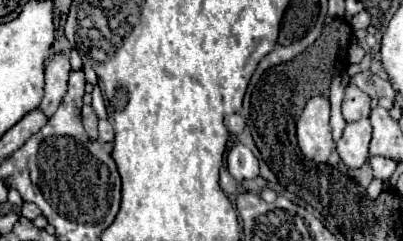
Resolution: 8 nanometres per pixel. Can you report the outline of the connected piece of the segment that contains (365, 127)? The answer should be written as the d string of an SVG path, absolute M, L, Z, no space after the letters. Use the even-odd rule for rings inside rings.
M368 117L346 125L344 135L336 143L336 151L344 161L344 165L362 167L368 161L370 137L372 137L372 125Z

